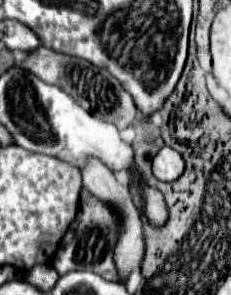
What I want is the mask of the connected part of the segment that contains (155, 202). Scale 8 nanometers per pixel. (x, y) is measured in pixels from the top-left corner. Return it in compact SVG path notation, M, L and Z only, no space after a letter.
M146 186L146 188L144 188L144 198L146 198L146 202L144 202L144 212L146 212L148 220L150 220L154 226L164 224L164 220L166 220L166 216L168 216L168 210L166 210L166 204L164 204L164 200L162 200L162 194L160 194L158 190Z

